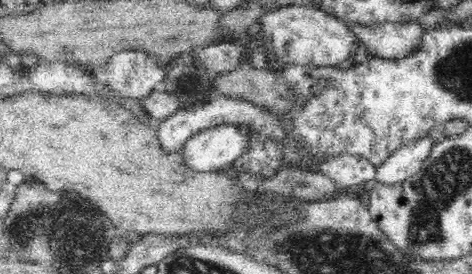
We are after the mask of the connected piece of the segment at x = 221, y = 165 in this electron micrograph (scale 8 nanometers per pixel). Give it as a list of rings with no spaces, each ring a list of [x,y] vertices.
[[[220,123],[195,134],[181,150],[191,169],[211,171],[228,168],[242,154],[250,153],[251,142],[255,142],[252,132],[234,123]]]

